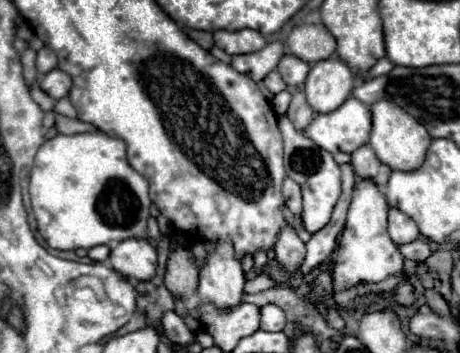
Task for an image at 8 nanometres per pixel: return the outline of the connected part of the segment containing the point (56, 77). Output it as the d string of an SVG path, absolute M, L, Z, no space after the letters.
M50 70L46 76L42 76L42 80L40 80L40 88L46 92L46 94L50 94L52 98L56 98L56 100L60 100L60 98L64 98L66 94L68 94L68 90L70 90L70 86L72 86L72 80L68 78L68 74L64 74L62 70Z

